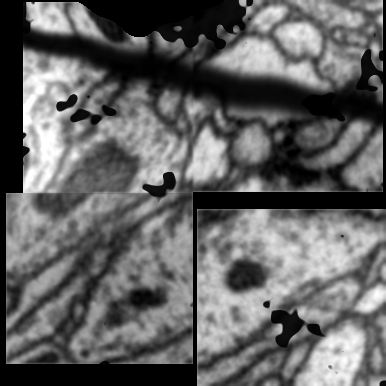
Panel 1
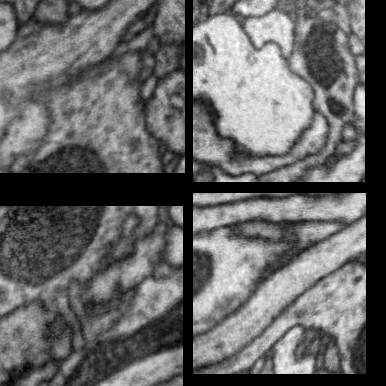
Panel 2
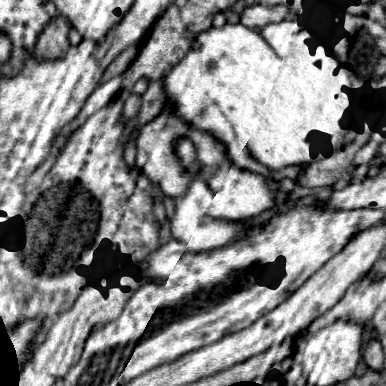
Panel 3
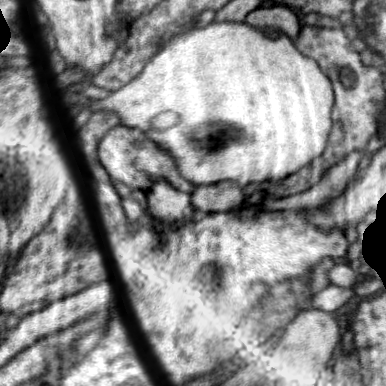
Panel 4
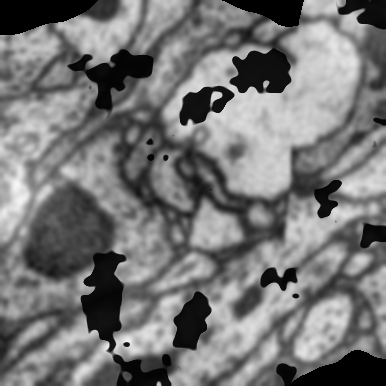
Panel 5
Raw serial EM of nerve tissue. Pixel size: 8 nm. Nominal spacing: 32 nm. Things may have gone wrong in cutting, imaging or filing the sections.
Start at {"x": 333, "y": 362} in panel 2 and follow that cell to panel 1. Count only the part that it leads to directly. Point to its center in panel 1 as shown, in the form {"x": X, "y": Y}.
{"x": 376, "y": 360}

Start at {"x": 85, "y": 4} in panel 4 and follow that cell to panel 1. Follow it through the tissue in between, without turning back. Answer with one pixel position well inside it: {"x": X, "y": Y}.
{"x": 110, "y": 34}

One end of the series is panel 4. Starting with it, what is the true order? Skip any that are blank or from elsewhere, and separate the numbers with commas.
4, 1, 5, 3, 2

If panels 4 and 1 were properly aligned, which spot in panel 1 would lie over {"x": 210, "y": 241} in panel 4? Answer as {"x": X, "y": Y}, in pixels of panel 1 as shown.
{"x": 247, "y": 239}

